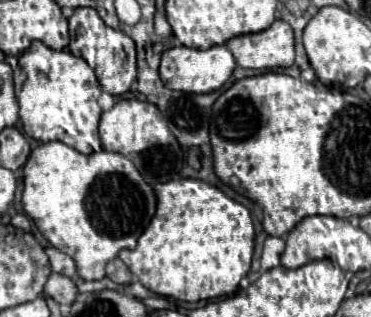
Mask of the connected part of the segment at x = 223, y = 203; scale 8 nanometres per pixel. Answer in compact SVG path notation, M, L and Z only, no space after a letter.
M179 176L167 183L157 183L155 193L157 193L155 217L139 237L137 247L133 251L123 249L119 253L119 259L131 269L131 273L139 279L143 287L163 297L171 297L177 301L201 301L233 295L239 289L241 279L249 273L253 257L255 229L249 209L229 199L221 189L201 179L183 179Z

